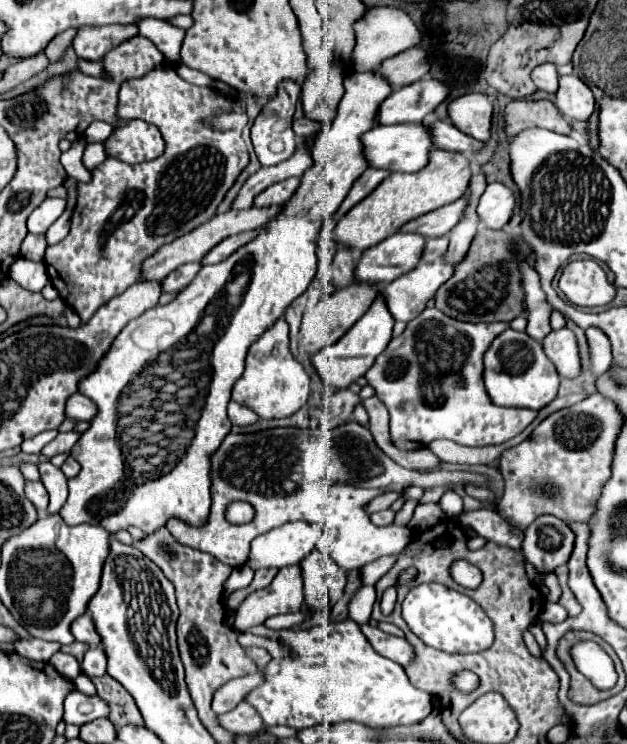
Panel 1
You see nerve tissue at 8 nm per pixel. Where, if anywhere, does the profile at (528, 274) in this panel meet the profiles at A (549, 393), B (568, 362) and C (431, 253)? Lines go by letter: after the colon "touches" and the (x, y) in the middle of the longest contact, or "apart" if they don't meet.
A: touches (532, 337)
B: touches (546, 335)
C: apart

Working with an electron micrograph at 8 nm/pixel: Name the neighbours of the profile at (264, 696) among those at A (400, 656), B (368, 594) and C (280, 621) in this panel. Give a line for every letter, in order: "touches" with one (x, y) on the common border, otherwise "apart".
A: touches (376, 650)
B: touches (353, 620)
C: touches (284, 628)

